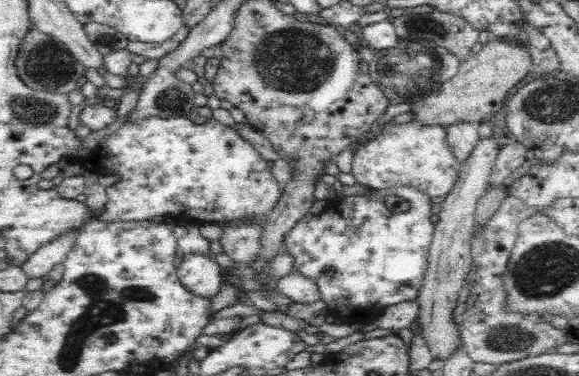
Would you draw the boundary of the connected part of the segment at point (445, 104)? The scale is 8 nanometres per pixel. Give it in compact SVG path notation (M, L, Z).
M490 35L485 43L479 44L472 51L472 55L467 57L466 61L460 63L458 73L455 76L443 84L438 84L430 93L423 94L421 101L411 101L410 111L415 113L414 120L423 125L438 123L447 128L451 123L457 123L457 121L468 121L478 125L480 121L489 120L492 115L503 112L507 91L517 85L531 69L533 59L531 49L532 47L528 43L527 45L520 43L520 41L515 43L510 39L499 39Z

